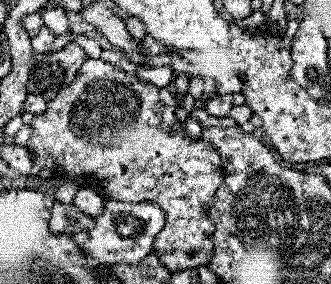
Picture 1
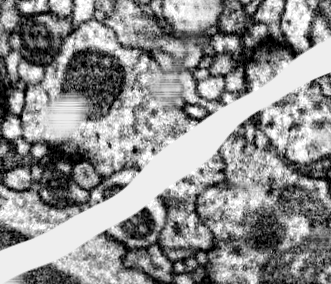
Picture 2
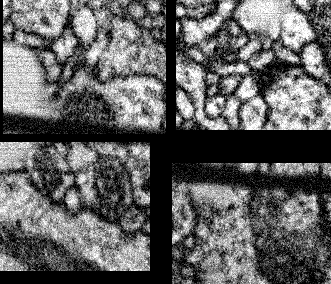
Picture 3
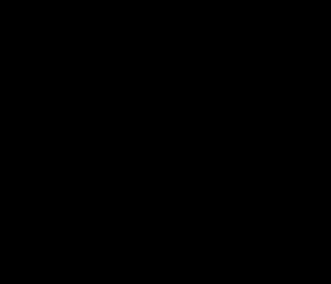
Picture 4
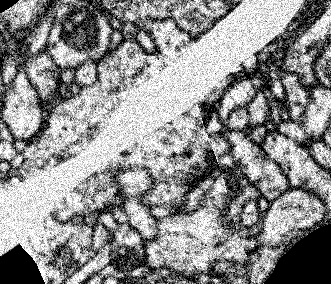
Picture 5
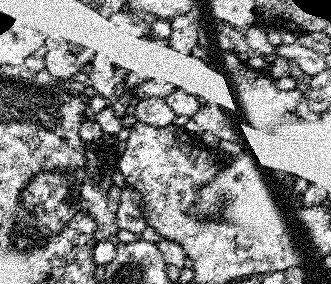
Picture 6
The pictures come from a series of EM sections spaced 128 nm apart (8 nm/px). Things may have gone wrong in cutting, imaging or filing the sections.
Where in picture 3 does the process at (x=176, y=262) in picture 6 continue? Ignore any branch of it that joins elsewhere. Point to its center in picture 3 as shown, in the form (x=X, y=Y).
(x=79, y=156)

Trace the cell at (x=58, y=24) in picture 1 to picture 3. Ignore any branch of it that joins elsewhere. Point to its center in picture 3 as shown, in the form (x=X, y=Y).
(x=67, y=43)

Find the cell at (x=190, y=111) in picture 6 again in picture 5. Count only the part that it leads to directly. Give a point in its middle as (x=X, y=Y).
(x=238, y=119)

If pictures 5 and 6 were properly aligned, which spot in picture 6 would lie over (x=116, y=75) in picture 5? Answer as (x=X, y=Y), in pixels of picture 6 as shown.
(x=164, y=218)

